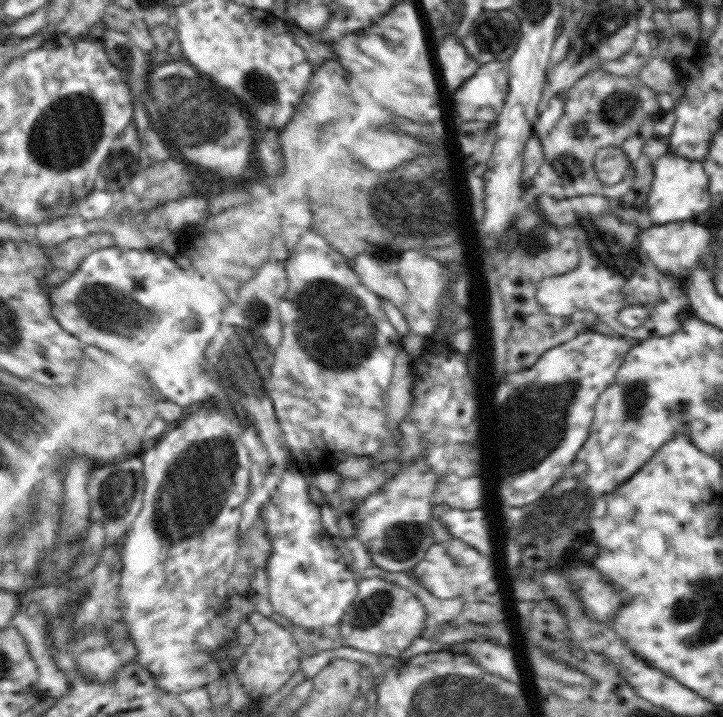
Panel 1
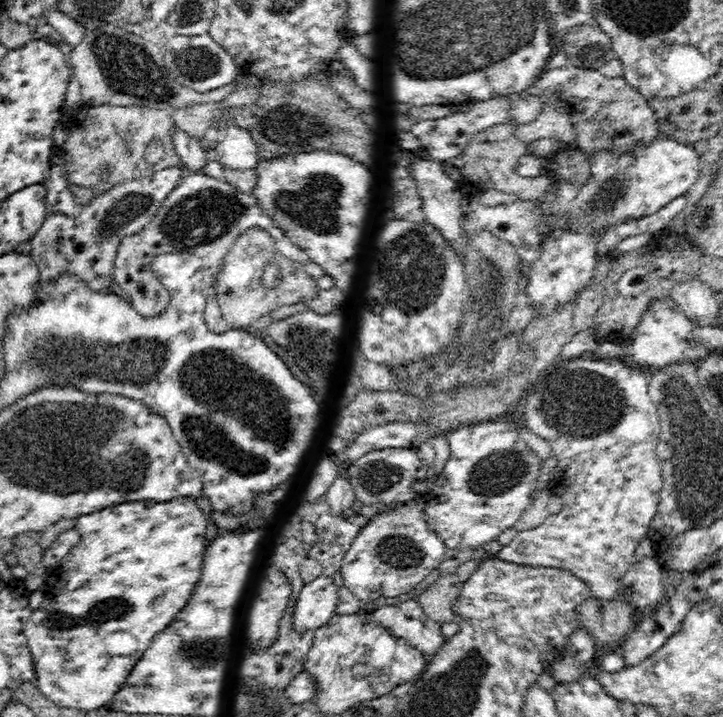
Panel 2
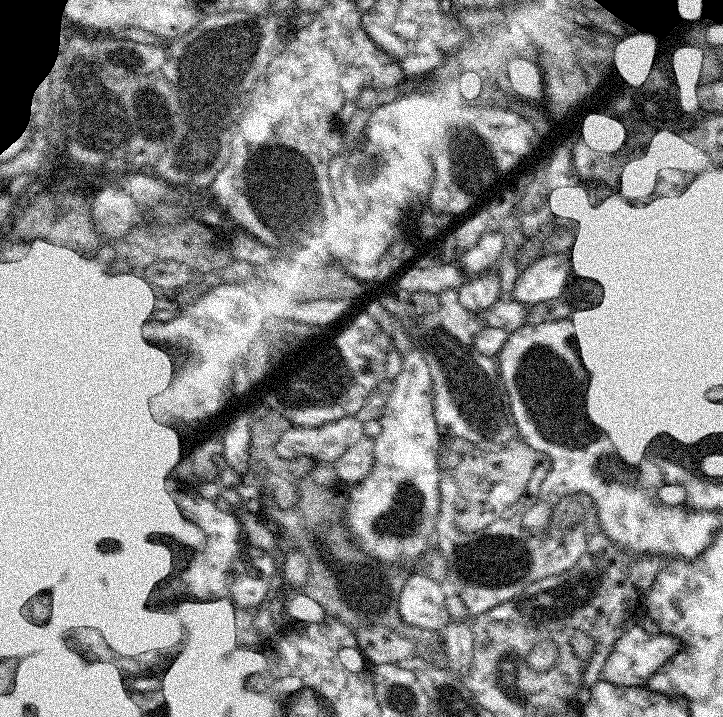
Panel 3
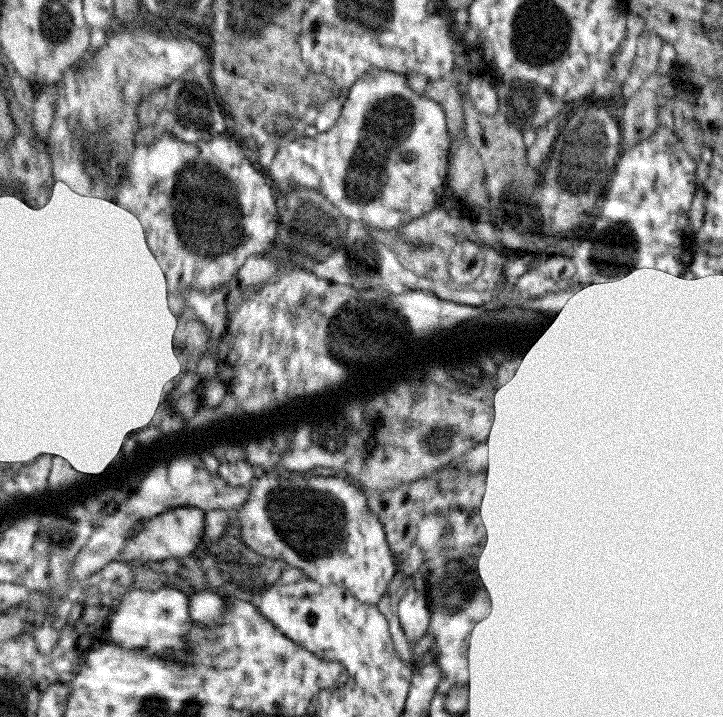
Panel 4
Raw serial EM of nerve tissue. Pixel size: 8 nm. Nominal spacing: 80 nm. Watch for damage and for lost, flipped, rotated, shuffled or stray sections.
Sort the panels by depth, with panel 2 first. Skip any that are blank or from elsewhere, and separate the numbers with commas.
2, 3, 1, 4

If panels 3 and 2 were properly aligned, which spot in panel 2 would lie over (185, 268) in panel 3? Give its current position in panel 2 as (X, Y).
(619, 296)

